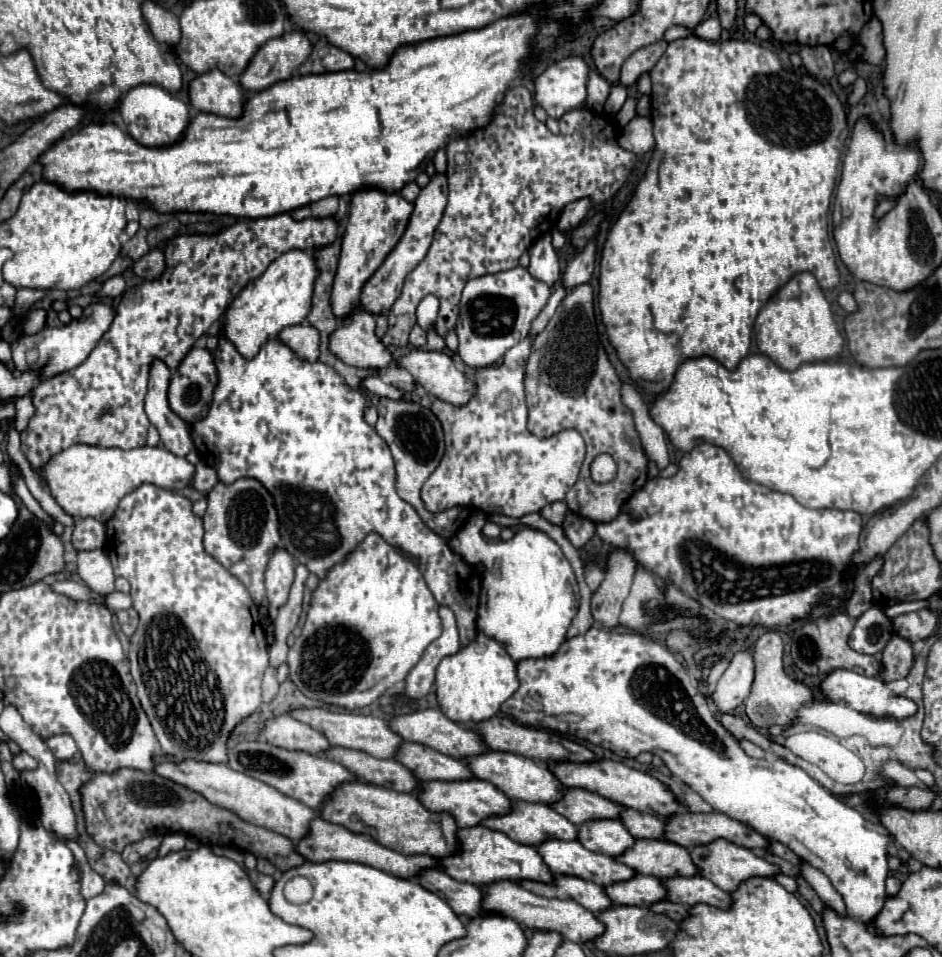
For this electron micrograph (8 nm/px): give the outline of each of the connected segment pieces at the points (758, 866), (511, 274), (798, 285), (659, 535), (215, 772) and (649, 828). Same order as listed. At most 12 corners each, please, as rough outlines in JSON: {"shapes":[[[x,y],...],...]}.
{"shapes":[[[728,840],[690,850],[700,876],[726,892],[778,866]],[[524,266],[470,280],[458,356],[496,364],[552,288]],[[810,272],[760,310],[756,344],[782,370],[842,354]],[[714,444],[596,534],[740,626],[838,606],[862,518]],[[174,762],[154,772],[298,842],[318,816],[228,764]],[[626,808],[620,822],[634,838],[662,838],[664,822]]]}

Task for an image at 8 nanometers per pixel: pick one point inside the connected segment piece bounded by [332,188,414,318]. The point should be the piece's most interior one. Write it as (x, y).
(377, 219)

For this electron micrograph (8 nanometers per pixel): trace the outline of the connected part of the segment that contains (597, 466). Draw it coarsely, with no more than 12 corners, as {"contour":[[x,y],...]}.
{"contour":[[608,454],[598,456],[590,470],[594,482],[610,482],[616,464]]}

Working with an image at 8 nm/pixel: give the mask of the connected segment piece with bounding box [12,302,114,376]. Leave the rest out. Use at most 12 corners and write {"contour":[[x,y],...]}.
{"contour":[[102,302],[66,326],[20,336],[18,370],[54,376],[82,364],[114,320]]}

